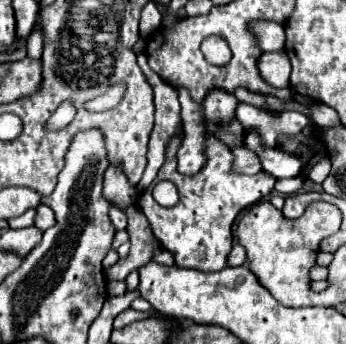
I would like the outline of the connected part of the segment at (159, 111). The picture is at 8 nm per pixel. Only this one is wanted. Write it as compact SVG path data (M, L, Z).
M144 53L138 55L138 65L154 89L154 105L156 105L156 121L150 133L148 155L146 155L148 165L144 177L138 183L138 189L142 191L156 179L158 169L164 165L168 143L172 141L174 135L180 133L180 103L178 103L178 91L150 69L148 57Z

